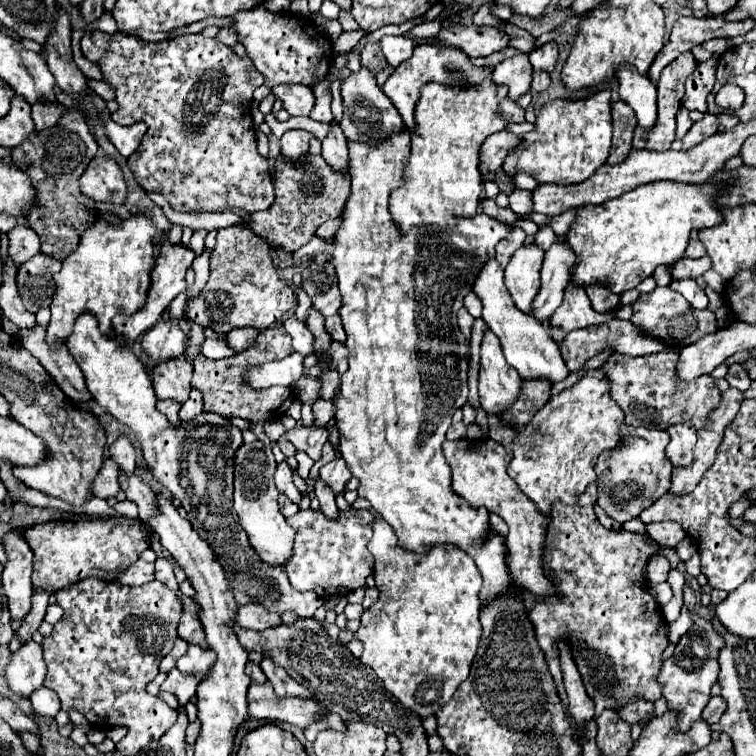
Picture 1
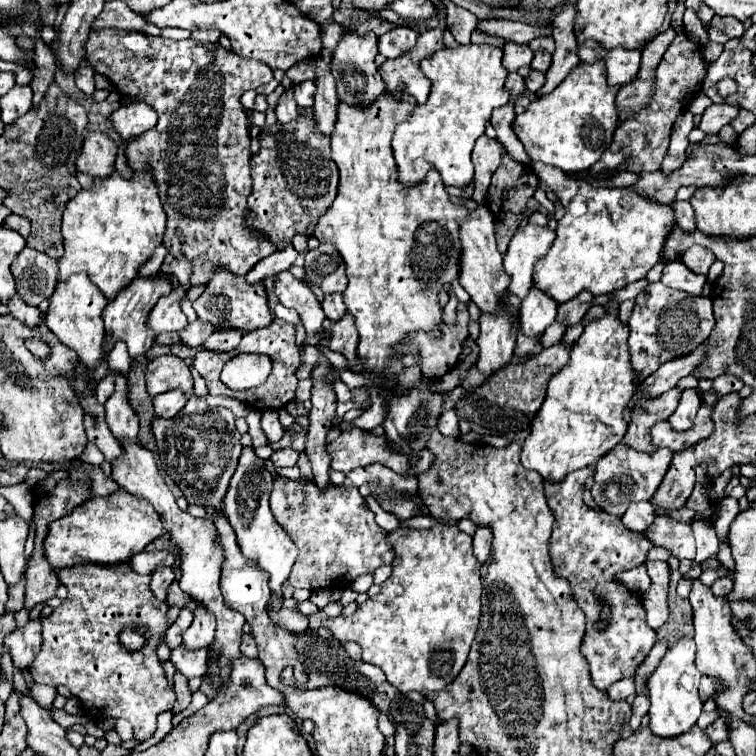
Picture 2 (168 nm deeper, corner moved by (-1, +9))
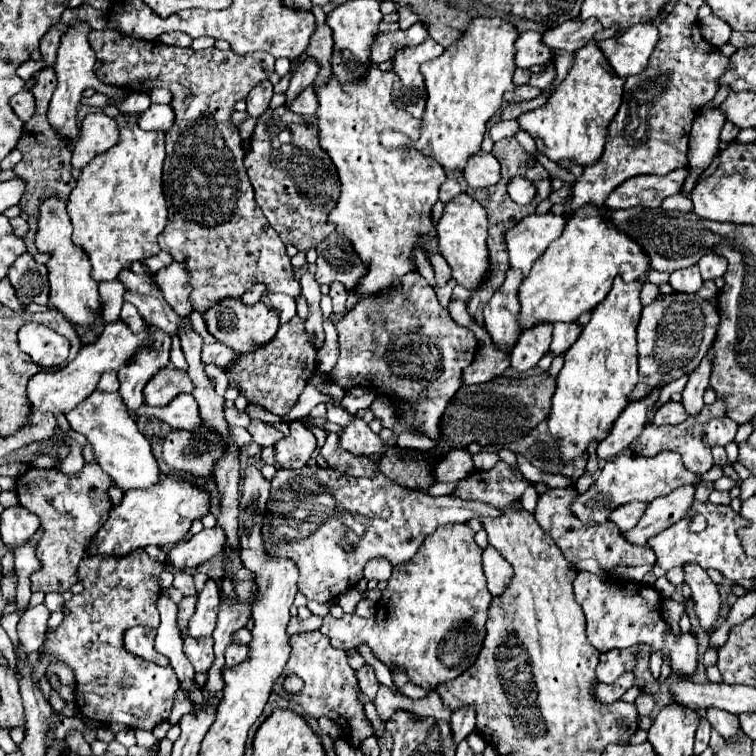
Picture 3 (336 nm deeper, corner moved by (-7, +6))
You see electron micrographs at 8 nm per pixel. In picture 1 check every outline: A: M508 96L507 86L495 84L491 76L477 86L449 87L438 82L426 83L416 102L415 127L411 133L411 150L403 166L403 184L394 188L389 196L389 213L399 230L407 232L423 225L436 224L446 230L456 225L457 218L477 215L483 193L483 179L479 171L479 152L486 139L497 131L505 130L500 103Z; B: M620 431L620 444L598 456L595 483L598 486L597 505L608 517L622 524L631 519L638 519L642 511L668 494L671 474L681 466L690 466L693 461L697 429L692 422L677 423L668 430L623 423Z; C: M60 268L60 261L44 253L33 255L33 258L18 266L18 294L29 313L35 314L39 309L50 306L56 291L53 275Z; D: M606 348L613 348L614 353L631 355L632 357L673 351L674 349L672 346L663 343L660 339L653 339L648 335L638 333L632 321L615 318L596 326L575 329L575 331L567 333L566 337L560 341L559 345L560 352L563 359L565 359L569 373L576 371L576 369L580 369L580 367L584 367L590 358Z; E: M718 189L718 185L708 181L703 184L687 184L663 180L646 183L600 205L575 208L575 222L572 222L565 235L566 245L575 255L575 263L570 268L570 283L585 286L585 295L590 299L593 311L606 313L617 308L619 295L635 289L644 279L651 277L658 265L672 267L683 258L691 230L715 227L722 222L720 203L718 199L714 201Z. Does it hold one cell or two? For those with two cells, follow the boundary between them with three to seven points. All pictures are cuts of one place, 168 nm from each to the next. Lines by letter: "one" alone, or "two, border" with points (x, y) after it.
A: one
B: two, border (667, 430), (668, 442), (664, 452), (666, 458), (675, 469)
C: one
D: one
E: two, border (585, 286), (590, 283), (601, 284), (618, 296)

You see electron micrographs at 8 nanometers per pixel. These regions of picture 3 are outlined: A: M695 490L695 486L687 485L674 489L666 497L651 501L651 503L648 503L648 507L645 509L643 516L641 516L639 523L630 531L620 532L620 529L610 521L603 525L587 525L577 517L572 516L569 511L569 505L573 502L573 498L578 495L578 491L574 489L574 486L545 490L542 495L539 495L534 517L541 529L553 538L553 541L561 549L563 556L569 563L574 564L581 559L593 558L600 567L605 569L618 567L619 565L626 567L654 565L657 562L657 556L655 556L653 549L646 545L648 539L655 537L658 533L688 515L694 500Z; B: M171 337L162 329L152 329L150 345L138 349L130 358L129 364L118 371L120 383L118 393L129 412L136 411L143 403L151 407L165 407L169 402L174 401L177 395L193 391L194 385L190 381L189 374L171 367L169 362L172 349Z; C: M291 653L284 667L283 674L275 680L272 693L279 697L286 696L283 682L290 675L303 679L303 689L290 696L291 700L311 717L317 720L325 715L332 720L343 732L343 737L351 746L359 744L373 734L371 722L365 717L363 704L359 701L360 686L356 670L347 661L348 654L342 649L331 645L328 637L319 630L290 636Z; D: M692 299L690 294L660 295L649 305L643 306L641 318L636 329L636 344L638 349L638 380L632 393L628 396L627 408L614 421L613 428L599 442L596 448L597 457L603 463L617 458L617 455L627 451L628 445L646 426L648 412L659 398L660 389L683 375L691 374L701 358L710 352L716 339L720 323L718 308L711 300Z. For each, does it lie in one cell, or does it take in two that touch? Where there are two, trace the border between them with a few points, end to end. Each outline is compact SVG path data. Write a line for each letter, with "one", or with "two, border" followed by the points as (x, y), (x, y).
A: two, border (621, 532), (630, 543), (637, 545), (645, 544)
B: two, border (170, 367), (161, 368), (144, 385), (142, 389), (144, 402)
C: one
D: two, border (660, 388), (654, 389), (643, 399), (628, 403)

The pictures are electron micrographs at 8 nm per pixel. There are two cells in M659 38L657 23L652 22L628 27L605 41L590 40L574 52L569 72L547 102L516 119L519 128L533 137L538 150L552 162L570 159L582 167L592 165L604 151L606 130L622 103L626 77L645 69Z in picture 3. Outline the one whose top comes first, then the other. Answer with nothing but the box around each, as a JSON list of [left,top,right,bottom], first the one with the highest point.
[[598,23,659,79],[516,40,625,167]]

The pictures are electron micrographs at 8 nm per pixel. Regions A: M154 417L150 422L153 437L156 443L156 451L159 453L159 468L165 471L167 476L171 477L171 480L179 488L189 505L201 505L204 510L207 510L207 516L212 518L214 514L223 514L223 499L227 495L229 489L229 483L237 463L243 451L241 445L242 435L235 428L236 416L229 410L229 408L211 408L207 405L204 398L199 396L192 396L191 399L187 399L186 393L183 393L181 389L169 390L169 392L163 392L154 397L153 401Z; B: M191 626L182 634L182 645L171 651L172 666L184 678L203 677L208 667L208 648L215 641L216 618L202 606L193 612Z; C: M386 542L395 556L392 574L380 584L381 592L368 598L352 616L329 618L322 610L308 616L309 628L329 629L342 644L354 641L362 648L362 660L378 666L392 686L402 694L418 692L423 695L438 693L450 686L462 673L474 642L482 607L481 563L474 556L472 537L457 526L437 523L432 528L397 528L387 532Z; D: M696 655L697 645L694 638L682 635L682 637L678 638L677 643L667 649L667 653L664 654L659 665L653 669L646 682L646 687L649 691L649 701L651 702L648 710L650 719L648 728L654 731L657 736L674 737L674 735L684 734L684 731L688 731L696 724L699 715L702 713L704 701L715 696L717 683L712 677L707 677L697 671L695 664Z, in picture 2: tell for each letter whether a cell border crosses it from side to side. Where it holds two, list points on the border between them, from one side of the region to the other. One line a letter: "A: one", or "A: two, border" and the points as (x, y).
A: two, border (188, 399), (183, 408), (169, 418), (154, 415)
B: two, border (181, 646), (189, 650), (207, 649)
C: one
D: two, border (702, 675), (699, 681), (699, 694), (704, 700)

